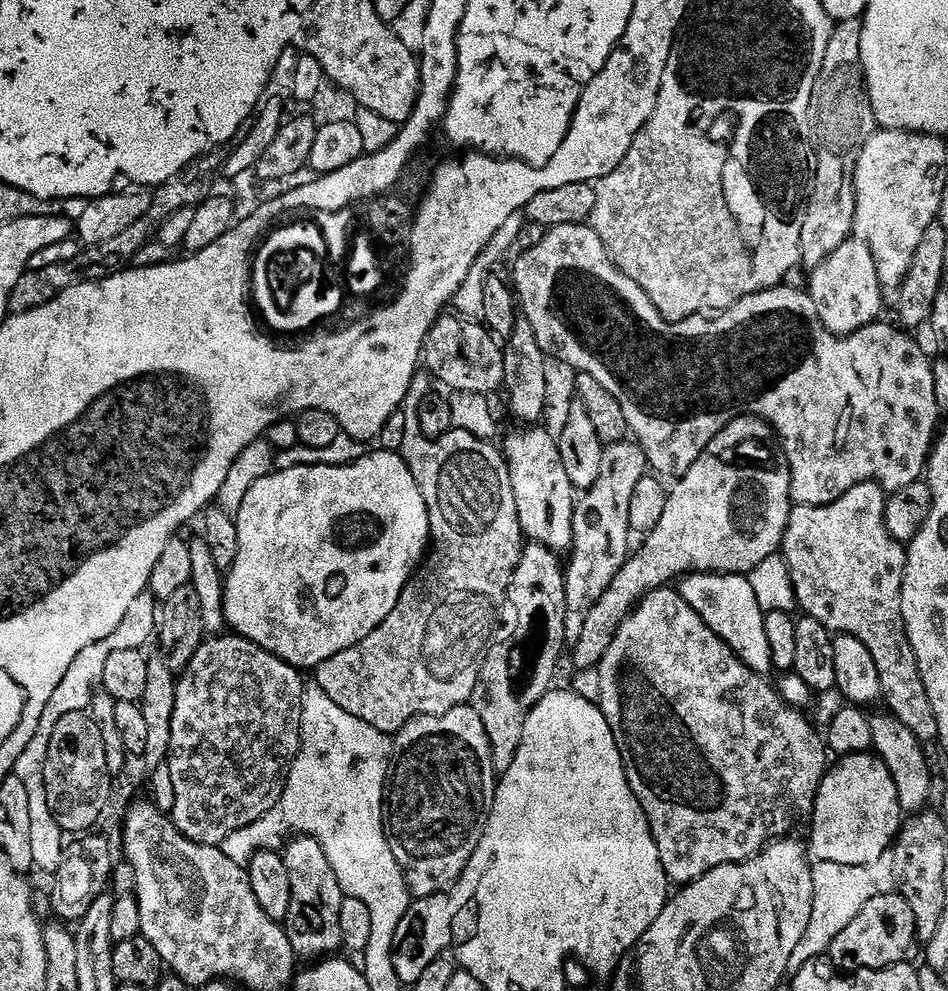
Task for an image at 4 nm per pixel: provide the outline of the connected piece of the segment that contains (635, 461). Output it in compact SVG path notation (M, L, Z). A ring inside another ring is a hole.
M631 439L607 445L602 454L602 474L598 482L579 497L574 514L574 538L570 555L566 560L564 581L566 582L566 626L564 639L569 645L576 644L582 634L586 616L622 570L628 560L628 539L634 536L630 526L634 486L649 475L648 458L642 446Z

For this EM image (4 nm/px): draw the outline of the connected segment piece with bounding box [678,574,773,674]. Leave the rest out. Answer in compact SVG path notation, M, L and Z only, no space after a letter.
M689 574L679 581L678 591L685 602L700 615L702 622L706 622L706 626L710 626L710 630L714 630L714 634L720 636L722 642L726 642L726 646L730 646L732 653L742 663L761 674L773 671L770 641L766 638L766 626L764 625L766 613L759 608L758 600L755 598L754 589L747 575Z

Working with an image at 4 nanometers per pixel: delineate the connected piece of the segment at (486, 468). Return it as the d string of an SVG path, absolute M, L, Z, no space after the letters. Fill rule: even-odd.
M427 371L416 372L402 405L406 414L406 442L402 442L399 450L426 502L432 531L430 551L402 590L398 606L394 606L386 622L362 638L362 642L350 650L342 650L342 654L334 654L334 658L322 662L314 670L314 682L326 690L330 702L342 706L346 714L370 722L374 730L389 734L403 730L415 716L441 716L459 704L471 701L484 665L480 657L489 651L488 639L492 636L496 615L500 607L505 607L508 587L526 543L518 522L512 469L505 453L495 443L459 430L453 430L438 440L422 434L420 402L431 395L431 384L434 382Z

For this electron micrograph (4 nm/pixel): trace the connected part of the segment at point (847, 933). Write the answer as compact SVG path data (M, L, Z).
M899 894L874 898L862 906L862 914L834 938L830 949L830 960L837 969L852 974L866 968L892 968L895 964L911 961L912 951L918 945L916 919L910 902Z

